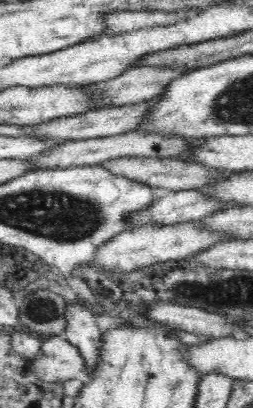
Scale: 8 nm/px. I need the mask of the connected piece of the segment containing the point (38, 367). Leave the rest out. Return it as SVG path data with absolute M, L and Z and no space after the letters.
M63 335L51 336L41 343L41 349L32 364L33 372L43 382L63 384L74 379L88 382L90 378L80 349Z

